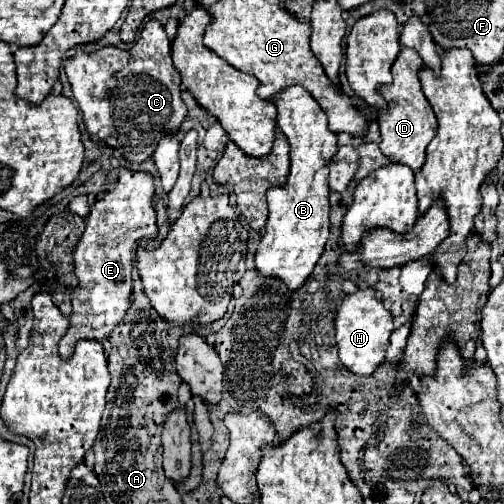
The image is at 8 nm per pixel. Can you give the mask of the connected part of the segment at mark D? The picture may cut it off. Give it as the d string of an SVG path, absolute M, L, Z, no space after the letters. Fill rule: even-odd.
M403 48L391 68L393 84L379 86L381 96L387 100L387 110L381 112L379 120L377 120L381 138L383 138L379 148L389 160L393 160L397 164L405 164L413 172L419 172L419 168L425 160L427 144L433 140L433 136L437 132L435 112L421 90L421 82L419 82L421 68L423 68L423 60L419 58L419 54L413 48Z

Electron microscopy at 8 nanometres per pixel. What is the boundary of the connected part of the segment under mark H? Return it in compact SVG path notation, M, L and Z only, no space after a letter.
M373 288L357 290L355 294L345 296L339 302L337 308L337 346L339 346L339 358L341 362L359 376L371 376L377 366L385 362L385 352L389 346L389 336L393 332L393 316L389 310L385 310L383 302L375 296Z

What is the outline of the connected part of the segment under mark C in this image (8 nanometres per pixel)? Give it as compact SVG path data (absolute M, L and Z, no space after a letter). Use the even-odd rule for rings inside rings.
M157 20L147 22L147 26L141 30L141 38L133 44L129 52L119 50L115 46L105 46L95 54L77 52L75 58L69 58L65 62L65 74L69 78L73 98L79 104L79 110L83 114L83 124L91 140L119 150L123 158L127 158L129 162L141 164L149 160L159 140L167 134L175 134L187 116L187 108L181 100L181 88L179 88L181 78L171 64L171 44L163 26ZM101 130L109 130L109 136L103 140L99 138Z

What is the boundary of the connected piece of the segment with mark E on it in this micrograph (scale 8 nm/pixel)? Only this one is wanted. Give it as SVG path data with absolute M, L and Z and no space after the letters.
M121 168L119 180L111 192L99 196L87 216L87 228L75 248L75 274L79 286L73 290L73 314L71 326L59 342L59 354L63 360L71 358L77 340L103 342L119 326L131 306L131 268L135 250L143 238L153 240L157 236L155 210L153 210L153 176L147 172L131 172Z

